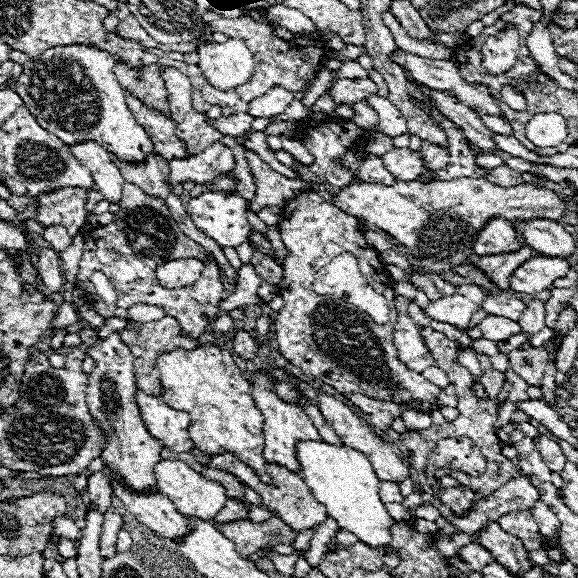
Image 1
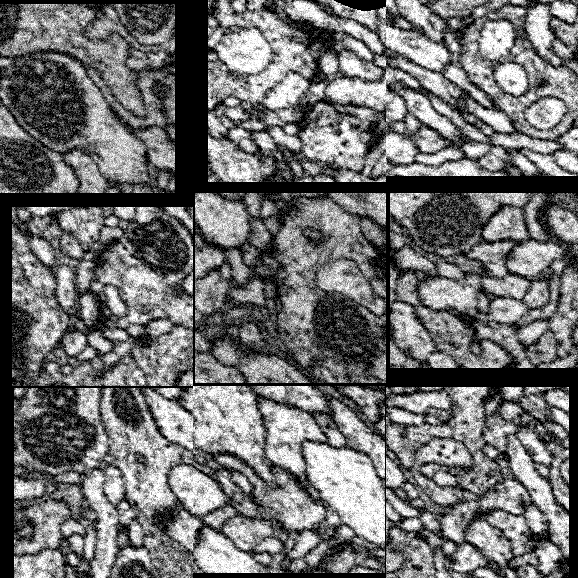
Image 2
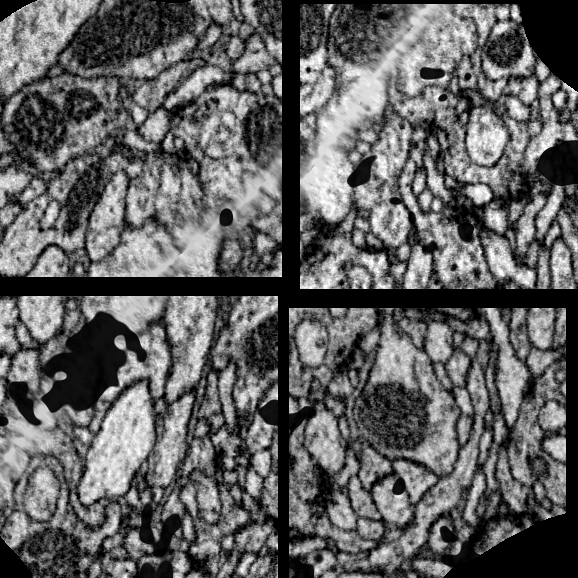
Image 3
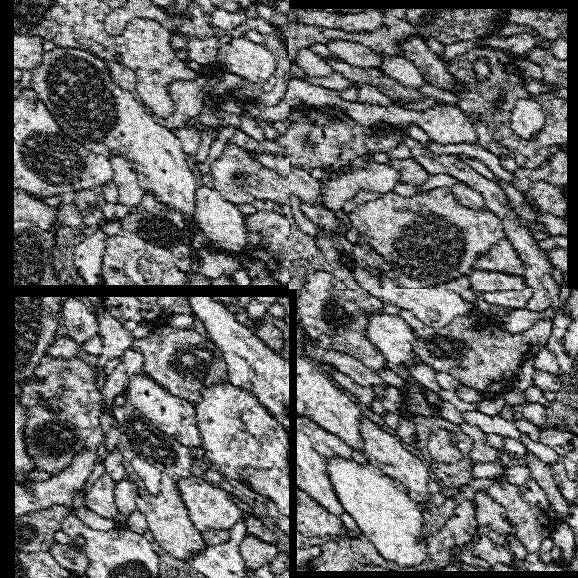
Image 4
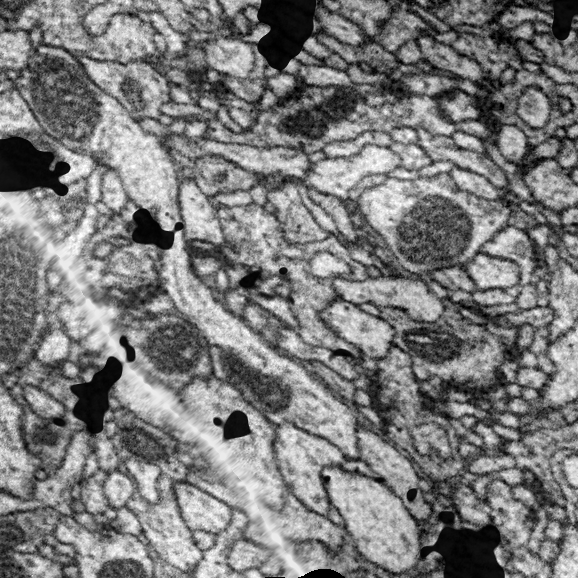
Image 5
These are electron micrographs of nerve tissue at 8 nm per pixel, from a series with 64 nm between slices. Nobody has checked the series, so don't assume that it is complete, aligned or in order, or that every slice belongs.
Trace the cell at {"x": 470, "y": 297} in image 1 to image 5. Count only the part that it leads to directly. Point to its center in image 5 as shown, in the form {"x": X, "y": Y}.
{"x": 411, "y": 295}

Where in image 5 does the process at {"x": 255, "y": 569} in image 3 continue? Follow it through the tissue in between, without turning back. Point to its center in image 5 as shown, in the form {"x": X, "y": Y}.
{"x": 515, "y": 405}

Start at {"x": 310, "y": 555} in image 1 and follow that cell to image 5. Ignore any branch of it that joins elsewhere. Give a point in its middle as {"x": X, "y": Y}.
{"x": 301, "y": 456}

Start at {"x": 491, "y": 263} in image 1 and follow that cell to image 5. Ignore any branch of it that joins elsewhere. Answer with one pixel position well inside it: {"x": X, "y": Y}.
{"x": 452, "y": 278}

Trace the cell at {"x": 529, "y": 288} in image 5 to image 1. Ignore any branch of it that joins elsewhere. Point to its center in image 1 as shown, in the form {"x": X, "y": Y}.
{"x": 533, "y": 321}

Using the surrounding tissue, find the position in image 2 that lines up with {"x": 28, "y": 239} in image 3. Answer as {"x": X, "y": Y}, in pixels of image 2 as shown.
{"x": 155, "y": 495}

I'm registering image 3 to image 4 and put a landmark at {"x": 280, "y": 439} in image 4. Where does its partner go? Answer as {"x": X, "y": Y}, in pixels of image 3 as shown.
{"x": 143, "y": 326}

